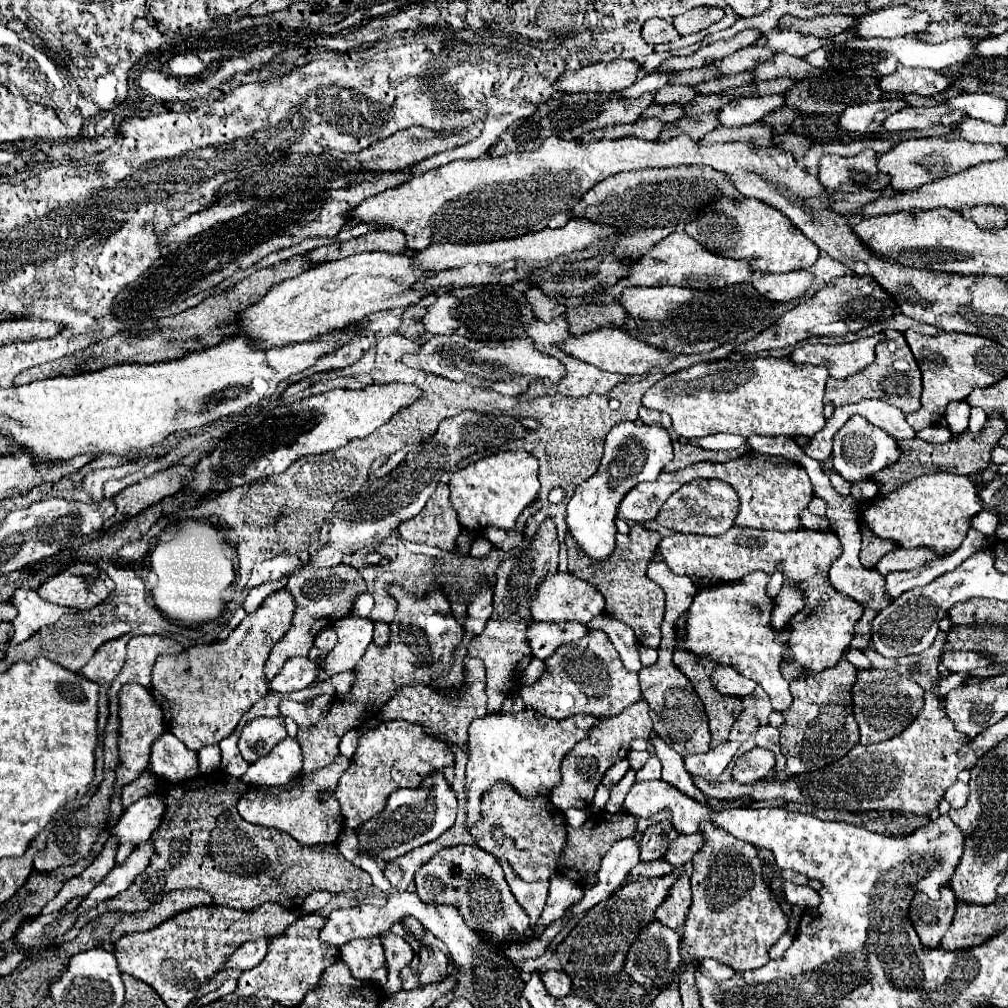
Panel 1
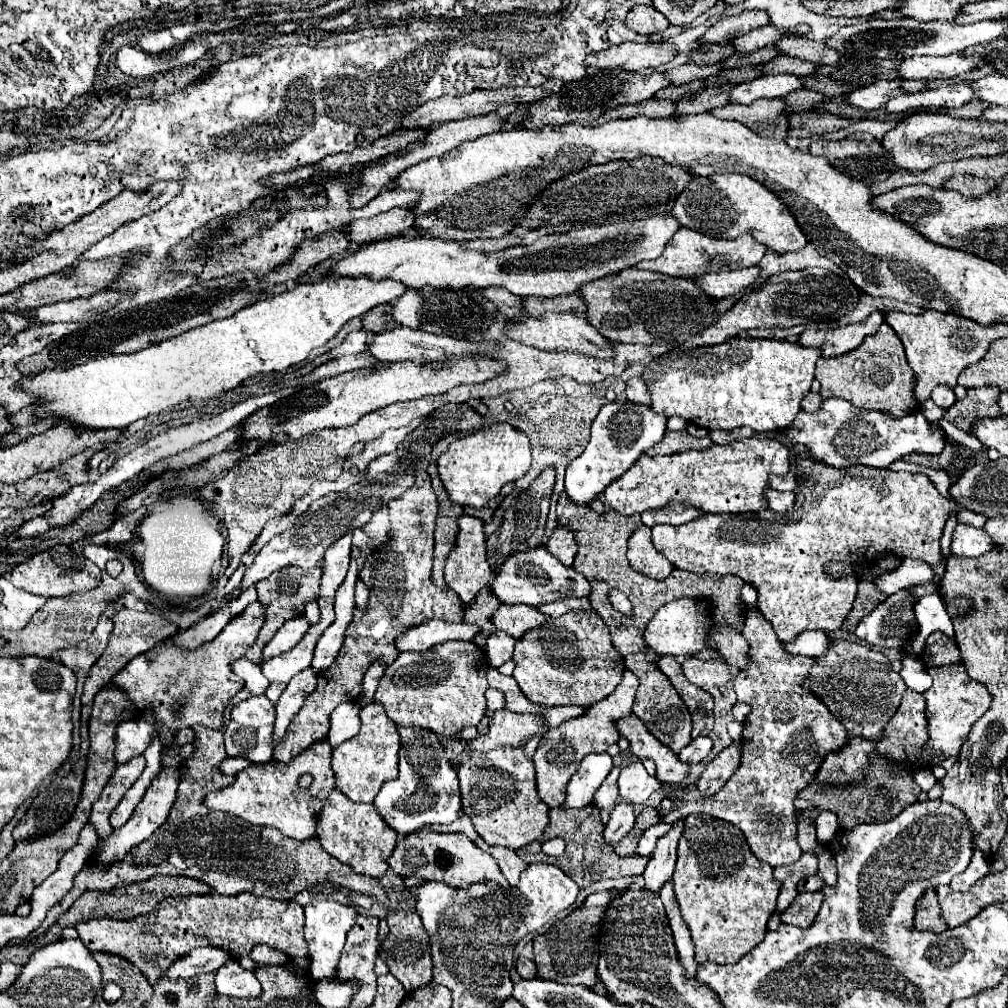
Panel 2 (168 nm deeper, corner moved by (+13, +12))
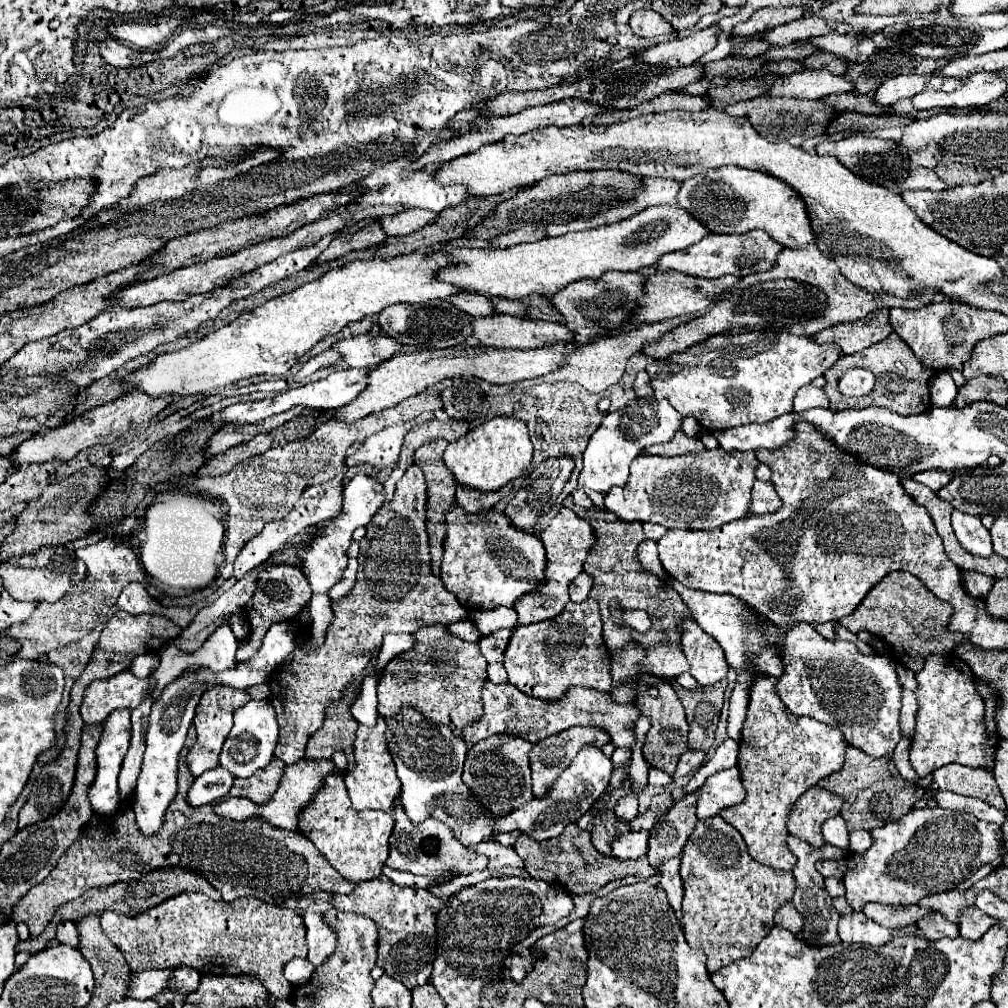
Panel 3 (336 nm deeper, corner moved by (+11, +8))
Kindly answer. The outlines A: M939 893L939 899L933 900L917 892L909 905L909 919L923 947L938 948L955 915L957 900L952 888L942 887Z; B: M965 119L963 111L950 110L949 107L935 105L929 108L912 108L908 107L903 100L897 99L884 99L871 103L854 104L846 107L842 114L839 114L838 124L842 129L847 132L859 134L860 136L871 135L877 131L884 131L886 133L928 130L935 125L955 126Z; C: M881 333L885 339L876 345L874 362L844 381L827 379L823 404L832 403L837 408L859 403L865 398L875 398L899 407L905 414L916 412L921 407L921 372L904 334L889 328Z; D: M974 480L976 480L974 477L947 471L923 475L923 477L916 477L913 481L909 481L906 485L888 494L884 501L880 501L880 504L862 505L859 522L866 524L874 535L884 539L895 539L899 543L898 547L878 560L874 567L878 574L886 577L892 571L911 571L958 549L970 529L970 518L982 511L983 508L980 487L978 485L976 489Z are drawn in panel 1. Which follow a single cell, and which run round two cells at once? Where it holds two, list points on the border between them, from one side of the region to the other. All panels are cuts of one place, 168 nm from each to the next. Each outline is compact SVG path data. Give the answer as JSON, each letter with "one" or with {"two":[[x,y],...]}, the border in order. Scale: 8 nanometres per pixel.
{"A":"one","B":{"two":[[907,106],[889,114],[882,121],[882,130]]},"C":"one","D":{"two":[[899,546],[930,546],[938,553],[943,554]]}}

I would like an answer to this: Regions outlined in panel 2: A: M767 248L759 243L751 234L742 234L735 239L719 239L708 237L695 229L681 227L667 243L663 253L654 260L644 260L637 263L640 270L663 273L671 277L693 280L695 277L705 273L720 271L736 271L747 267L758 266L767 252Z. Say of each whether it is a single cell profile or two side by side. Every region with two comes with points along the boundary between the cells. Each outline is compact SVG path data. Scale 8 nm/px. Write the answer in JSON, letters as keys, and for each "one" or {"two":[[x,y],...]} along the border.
{"A":"one"}

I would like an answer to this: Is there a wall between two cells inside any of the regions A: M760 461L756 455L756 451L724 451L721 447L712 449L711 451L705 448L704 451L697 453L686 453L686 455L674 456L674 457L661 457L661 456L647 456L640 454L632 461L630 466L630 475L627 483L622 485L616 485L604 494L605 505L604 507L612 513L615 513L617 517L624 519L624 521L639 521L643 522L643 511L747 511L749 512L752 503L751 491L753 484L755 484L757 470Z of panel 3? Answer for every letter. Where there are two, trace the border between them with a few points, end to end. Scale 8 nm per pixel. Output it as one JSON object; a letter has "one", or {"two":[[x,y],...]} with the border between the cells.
{"A":"one"}

